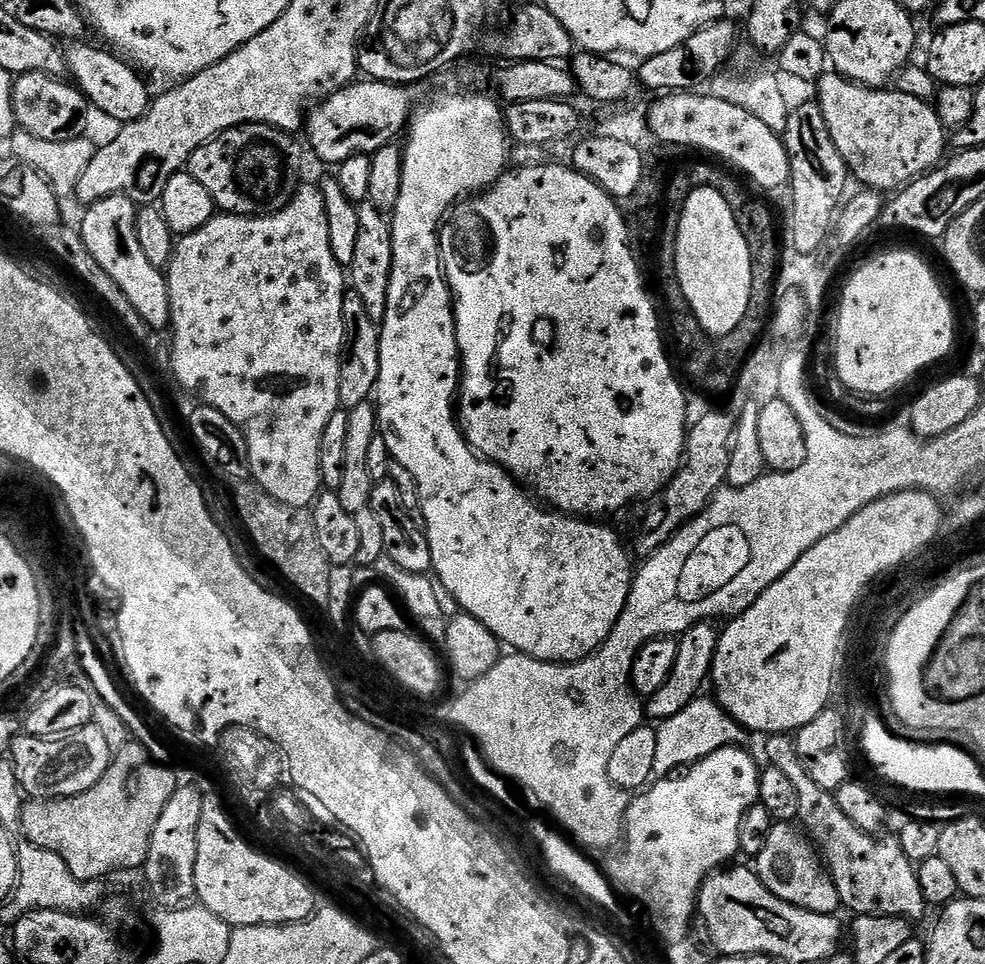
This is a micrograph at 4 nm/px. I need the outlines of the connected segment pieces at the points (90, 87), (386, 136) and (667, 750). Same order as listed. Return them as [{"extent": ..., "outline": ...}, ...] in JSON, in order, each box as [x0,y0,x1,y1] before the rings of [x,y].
[{"extent":[64,43,150,126],"outline":[[[73,43],[65,51],[64,60],[68,63],[68,76],[71,83],[80,89],[80,93],[87,98],[89,105],[95,111],[97,108],[102,115],[117,120],[117,125],[120,126],[132,124],[138,118],[145,116],[148,112],[150,95],[148,96],[147,86],[140,81],[141,73],[115,51],[107,47],[95,48],[92,44],[84,43]]]},{"extent":[307,78,414,166],"outline":[[[371,78],[348,84],[327,100],[319,101],[307,113],[309,146],[316,151],[318,159],[332,166],[339,166],[355,155],[371,157],[379,148],[391,145],[395,136],[407,129],[414,115],[412,92],[411,87],[386,84],[383,80]]]},{"extent":[654,696,758,778],"outline":[[[699,696],[690,706],[686,706],[681,714],[674,718],[661,721],[656,728],[658,738],[657,757],[655,758],[654,774],[664,778],[671,775],[676,768],[689,767],[704,757],[708,757],[715,750],[738,747],[755,749],[758,738],[755,733],[741,727],[739,723],[713,697]]]}]

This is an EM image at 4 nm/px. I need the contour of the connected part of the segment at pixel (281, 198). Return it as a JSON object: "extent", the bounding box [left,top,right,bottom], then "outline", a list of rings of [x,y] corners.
{"extent":[186,124,304,216],"outline":[[[243,124],[198,146],[198,150],[194,150],[194,154],[188,159],[186,170],[191,176],[198,178],[202,186],[206,186],[210,198],[221,213],[234,216],[270,216],[273,212],[281,212],[292,201],[292,195],[302,183],[300,163],[304,156],[300,153],[300,144],[296,139],[293,133],[271,128],[269,124]]]}

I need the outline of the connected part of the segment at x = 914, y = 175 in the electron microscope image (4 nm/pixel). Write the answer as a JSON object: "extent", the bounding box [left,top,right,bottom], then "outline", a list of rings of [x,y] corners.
{"extent":[814,70,950,193],"outline":[[[835,70],[825,71],[814,91],[815,103],[822,110],[822,118],[826,118],[826,130],[830,130],[834,146],[838,146],[838,154],[865,189],[891,193],[925,176],[945,159],[944,147],[950,144],[950,136],[929,101],[887,87],[867,88]]]}

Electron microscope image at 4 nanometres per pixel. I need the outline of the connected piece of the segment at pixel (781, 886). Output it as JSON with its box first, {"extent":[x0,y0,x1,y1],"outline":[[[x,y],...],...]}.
{"extent":[754,823,842,916],"outline":[[[773,823],[770,834],[766,838],[766,846],[762,846],[760,855],[755,857],[754,871],[775,896],[802,910],[827,916],[841,911],[842,905],[832,876],[822,863],[812,841],[799,827]]]}

